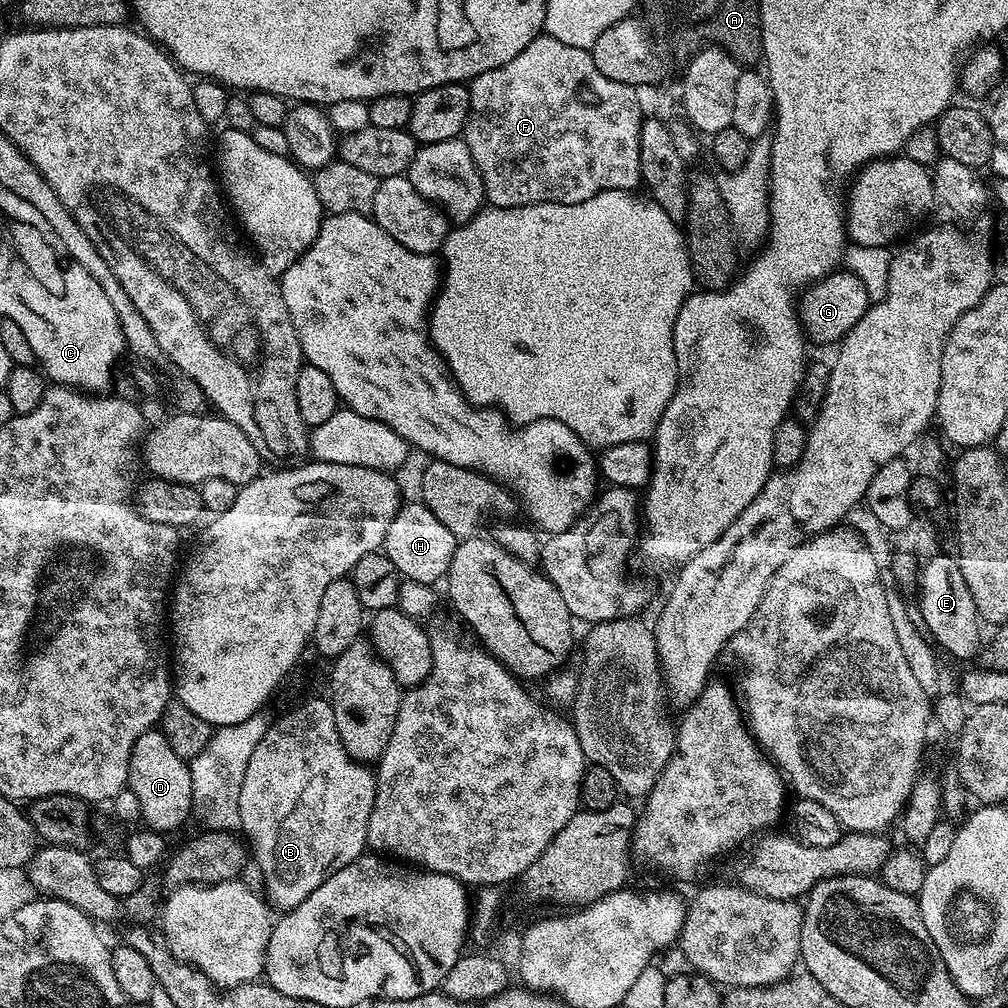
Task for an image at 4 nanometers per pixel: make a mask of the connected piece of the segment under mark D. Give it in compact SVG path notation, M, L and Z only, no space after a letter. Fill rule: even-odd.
M158 730L142 734L142 738L134 742L128 767L128 788L138 798L141 806L140 820L148 823L145 825L153 832L169 834L175 828L182 827L188 815L193 815L189 761L178 758L170 742L166 742Z

